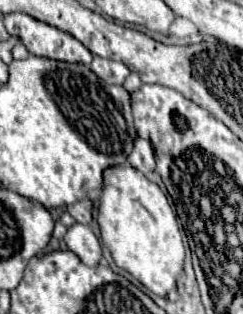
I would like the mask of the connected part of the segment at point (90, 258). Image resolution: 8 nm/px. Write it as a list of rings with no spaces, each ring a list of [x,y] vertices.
[[[80,223],[72,225],[68,229],[64,241],[66,241],[68,249],[80,257],[82,263],[92,265],[92,267],[100,263],[100,259],[102,259],[102,247],[100,247],[96,235],[86,225],[80,225]]]

